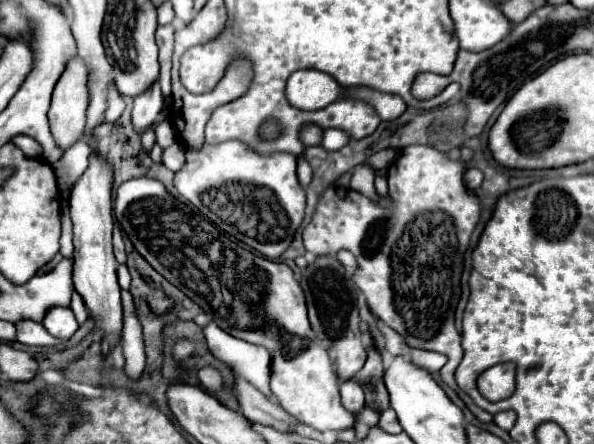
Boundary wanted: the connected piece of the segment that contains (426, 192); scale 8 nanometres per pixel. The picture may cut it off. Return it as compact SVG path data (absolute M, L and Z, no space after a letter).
M408 146L402 150L402 156L390 164L388 170L388 184L390 184L390 198L394 202L392 208L382 208L370 198L342 186L330 186L322 192L312 222L304 228L302 240L304 248L312 254L336 254L336 248L346 248L356 256L358 268L354 274L354 284L364 292L366 300L370 302L370 312L380 318L386 326L396 330L404 342L412 348L442 352L448 356L448 362L440 370L440 378L448 384L470 408L470 412L478 420L492 420L492 414L478 408L464 392L456 388L454 370L462 360L462 346L460 334L454 326L454 310L460 298L458 288L458 272L464 268L464 258L460 252L466 252L470 234L480 220L480 198L476 194L468 194L464 184L464 166L458 160L448 158L448 154L434 150L432 146Z

